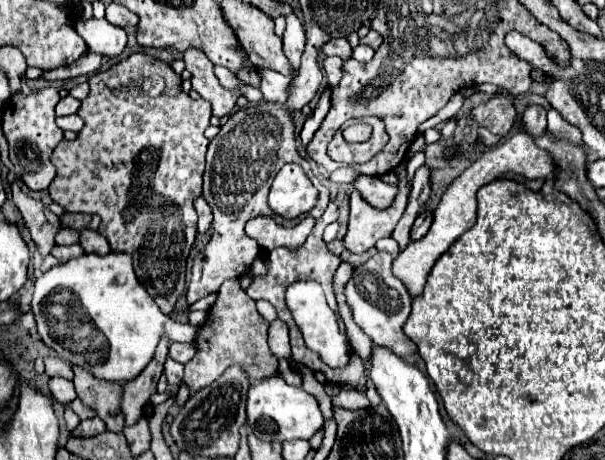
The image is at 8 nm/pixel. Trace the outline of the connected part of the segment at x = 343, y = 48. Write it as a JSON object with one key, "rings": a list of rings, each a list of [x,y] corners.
{"rings":[[[332,38],[322,46],[324,56],[340,56],[340,58],[350,58],[350,44],[346,38]]]}

